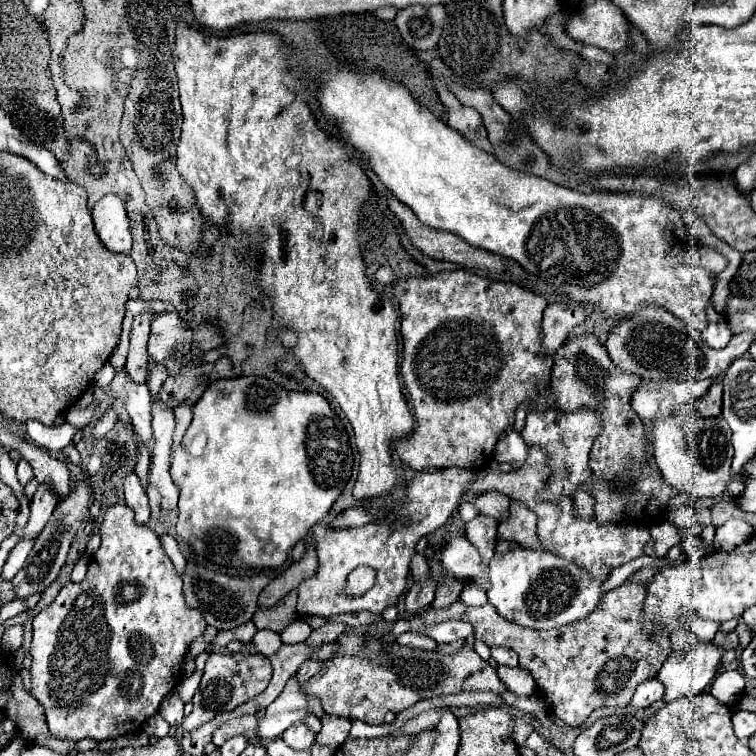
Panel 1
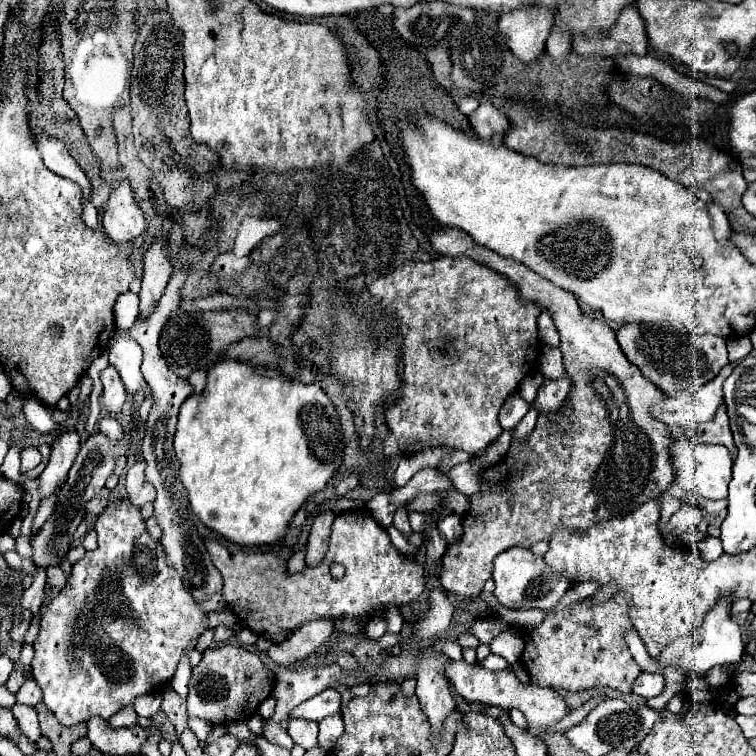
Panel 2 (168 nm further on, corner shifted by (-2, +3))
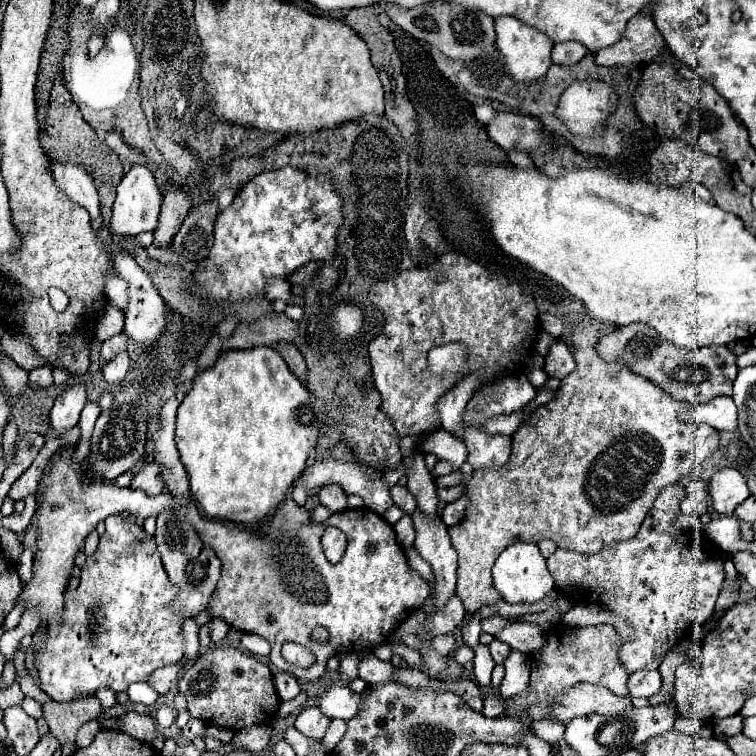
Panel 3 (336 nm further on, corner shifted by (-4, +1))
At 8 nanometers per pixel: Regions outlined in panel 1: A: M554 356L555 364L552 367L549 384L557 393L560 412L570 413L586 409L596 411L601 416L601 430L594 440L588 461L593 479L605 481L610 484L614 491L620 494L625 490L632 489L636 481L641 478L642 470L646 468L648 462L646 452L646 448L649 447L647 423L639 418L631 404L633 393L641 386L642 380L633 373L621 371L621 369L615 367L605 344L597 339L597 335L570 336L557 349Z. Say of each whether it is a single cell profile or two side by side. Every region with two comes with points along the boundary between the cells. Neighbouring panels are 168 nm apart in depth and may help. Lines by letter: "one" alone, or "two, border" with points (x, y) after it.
A: one

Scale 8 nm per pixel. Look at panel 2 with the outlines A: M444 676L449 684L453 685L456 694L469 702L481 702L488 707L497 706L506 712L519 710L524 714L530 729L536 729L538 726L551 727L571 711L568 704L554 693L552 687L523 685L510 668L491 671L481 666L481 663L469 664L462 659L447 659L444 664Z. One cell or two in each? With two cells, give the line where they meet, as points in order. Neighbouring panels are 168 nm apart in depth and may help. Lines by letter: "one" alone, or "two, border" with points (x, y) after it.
A: one

